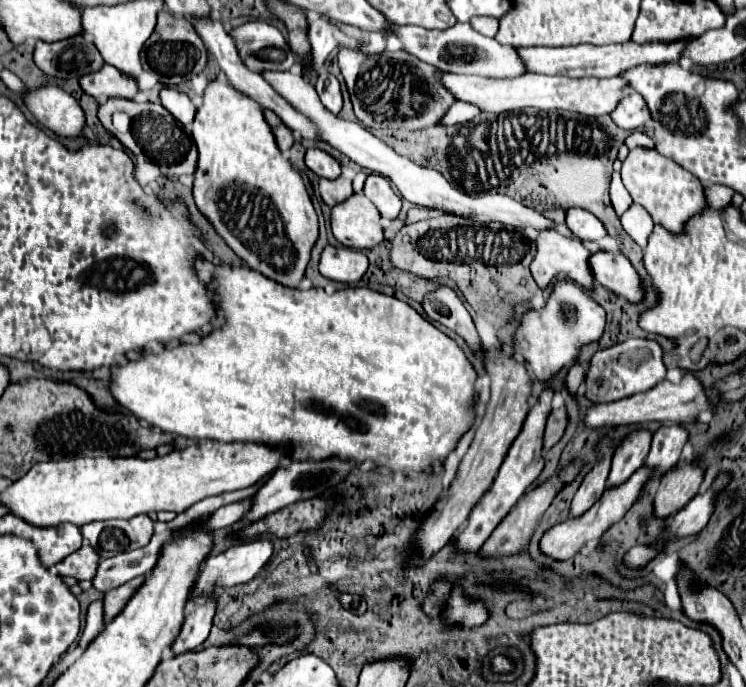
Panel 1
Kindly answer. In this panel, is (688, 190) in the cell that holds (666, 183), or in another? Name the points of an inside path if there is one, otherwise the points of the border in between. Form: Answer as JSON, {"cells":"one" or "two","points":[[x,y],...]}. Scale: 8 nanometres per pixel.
{"cells":"one","points":[[678,184]]}

